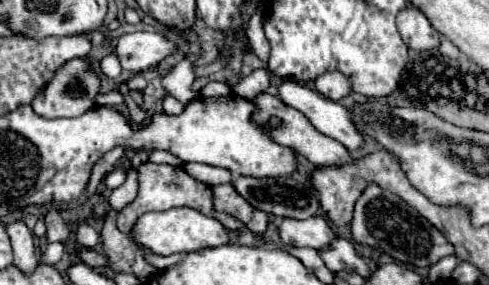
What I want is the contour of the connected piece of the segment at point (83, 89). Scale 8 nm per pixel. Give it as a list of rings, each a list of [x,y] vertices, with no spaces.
[[[73,58],[69,60],[63,68],[59,68],[53,76],[53,80],[49,80],[49,84],[45,88],[41,88],[41,92],[35,96],[33,100],[33,110],[35,114],[43,116],[43,118],[77,118],[81,114],[85,114],[87,110],[93,108],[93,98],[99,92],[101,84],[97,74],[89,68],[87,62]]]

